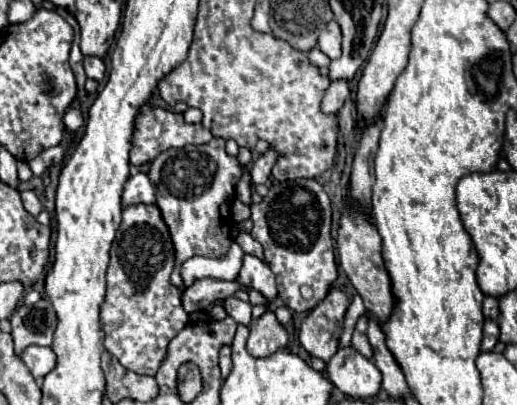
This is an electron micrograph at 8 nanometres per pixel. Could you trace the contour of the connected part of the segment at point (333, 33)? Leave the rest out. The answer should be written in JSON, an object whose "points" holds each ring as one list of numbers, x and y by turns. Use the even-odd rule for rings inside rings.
{"points":[[331,20,327,24,327,28,319,34,319,48,329,58,339,58,341,56,341,28,339,28,337,20]]}

